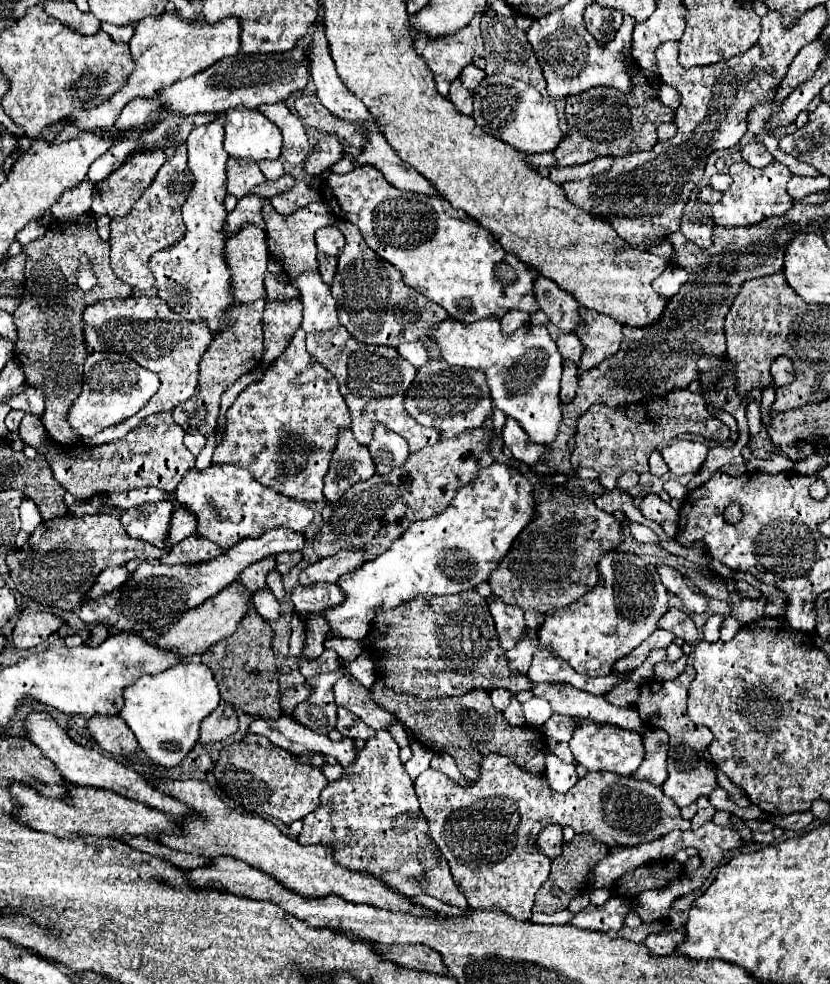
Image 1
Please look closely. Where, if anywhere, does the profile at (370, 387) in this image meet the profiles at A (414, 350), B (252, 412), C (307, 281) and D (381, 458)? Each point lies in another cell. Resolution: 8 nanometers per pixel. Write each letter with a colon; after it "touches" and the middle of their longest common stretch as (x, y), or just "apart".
A: touches (406, 360)
B: touches (333, 375)
C: touches (324, 331)
D: touches (391, 431)

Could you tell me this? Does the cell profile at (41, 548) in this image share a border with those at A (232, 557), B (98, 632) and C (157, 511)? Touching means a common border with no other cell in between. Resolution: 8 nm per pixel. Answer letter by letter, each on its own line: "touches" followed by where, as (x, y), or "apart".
A: touches (95, 582)
B: apart
C: touches (140, 538)

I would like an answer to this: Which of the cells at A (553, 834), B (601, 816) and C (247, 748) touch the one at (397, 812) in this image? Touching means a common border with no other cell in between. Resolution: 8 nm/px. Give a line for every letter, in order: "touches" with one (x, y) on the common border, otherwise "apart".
A: apart
B: touches (437, 846)
C: touches (319, 802)

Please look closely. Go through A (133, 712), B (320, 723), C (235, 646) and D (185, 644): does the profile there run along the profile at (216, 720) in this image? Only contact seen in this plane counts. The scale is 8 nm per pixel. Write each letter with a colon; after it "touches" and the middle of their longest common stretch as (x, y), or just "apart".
A: touches (203, 720)
B: apart
C: touches (229, 704)
D: apart

